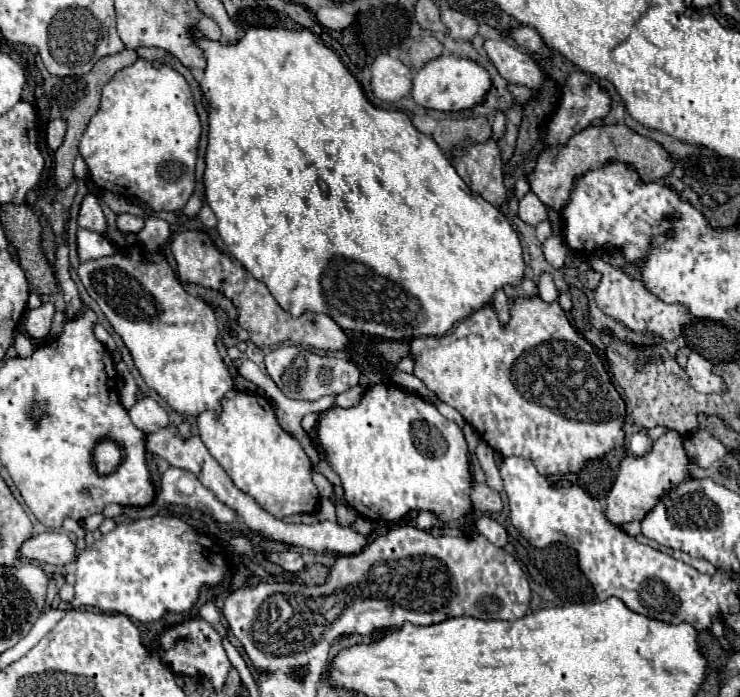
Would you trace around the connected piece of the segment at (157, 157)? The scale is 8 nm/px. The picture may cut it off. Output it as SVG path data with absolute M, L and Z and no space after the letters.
M140 58L102 88L100 108L78 148L102 190L134 196L154 212L182 210L194 192L200 136L200 118L184 76L166 64L152 66Z

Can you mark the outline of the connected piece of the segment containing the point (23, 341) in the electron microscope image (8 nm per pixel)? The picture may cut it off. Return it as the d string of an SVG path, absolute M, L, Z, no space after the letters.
M18 334L16 340L14 340L14 348L18 352L20 358L28 358L32 352L34 352L34 346L32 346L32 340L24 334Z

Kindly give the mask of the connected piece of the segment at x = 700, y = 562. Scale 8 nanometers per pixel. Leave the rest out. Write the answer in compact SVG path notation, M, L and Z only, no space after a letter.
M674 551L673 553L674 557L675 557L675 553L678 559L685 560L684 562L694 566L694 568L696 568L698 572L704 572L704 574L714 574L714 572L716 572L716 568L714 568L714 566L712 566L710 562L706 562L706 560L704 559L692 558L691 556L689 556L688 554L682 551L677 551L677 552Z

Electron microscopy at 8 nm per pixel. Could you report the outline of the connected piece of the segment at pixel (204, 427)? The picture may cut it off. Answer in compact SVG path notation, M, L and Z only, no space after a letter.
M238 392L234 398L224 398L222 400L222 412L216 418L214 412L202 412L198 416L198 430L200 438L206 444L208 452L218 460L218 464L226 470L226 474L232 478L232 482L244 490L248 496L256 498L256 502L268 510L276 518L284 518L290 514L300 514L300 512L316 512L318 508L318 490L312 482L310 474L310 458L302 450L300 442L292 438L288 432L282 430L282 426L276 420L276 414L264 396L254 396L246 392Z

